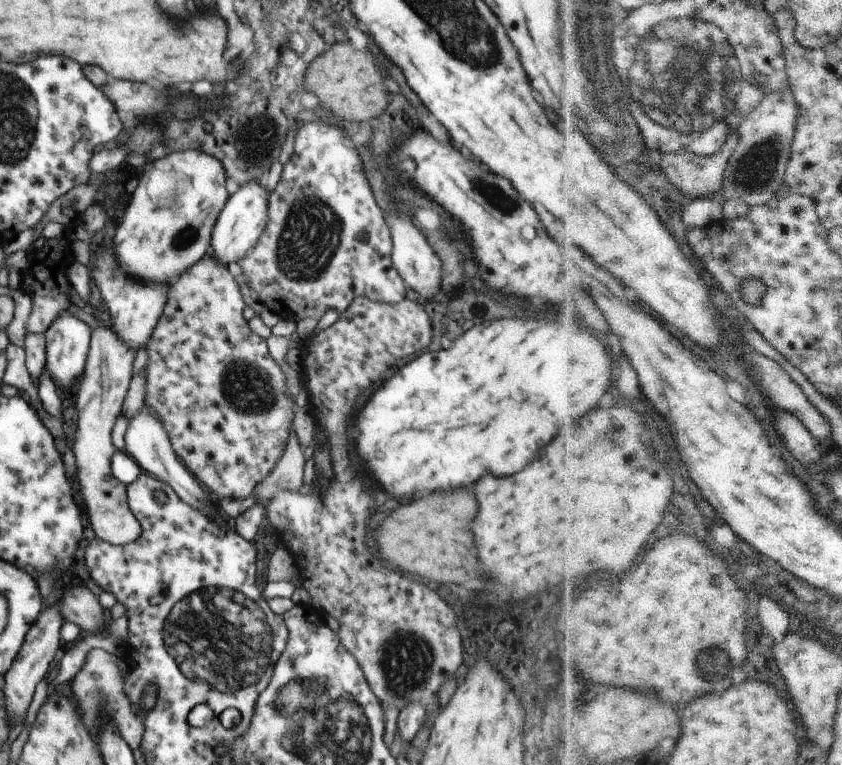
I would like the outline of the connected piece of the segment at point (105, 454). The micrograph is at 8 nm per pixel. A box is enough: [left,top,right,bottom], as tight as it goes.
[66,322,141,545]

